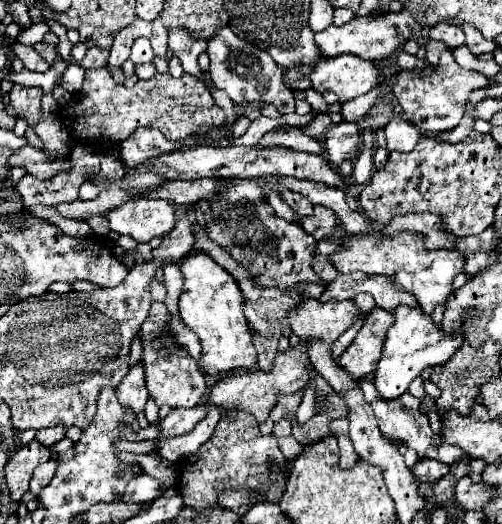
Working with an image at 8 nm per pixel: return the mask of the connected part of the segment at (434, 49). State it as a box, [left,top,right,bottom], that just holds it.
[425,41,447,65]

